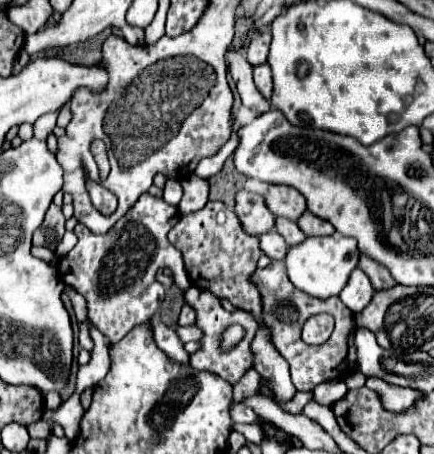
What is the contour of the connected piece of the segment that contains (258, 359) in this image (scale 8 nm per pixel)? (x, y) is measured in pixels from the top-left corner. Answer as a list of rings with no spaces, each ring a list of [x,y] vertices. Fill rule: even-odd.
[[[262,326],[252,342],[254,352],[254,368],[260,372],[264,380],[270,380],[270,388],[274,388],[274,396],[278,400],[294,398],[294,384],[290,384],[288,362],[278,354],[278,350],[270,342],[270,332]]]

